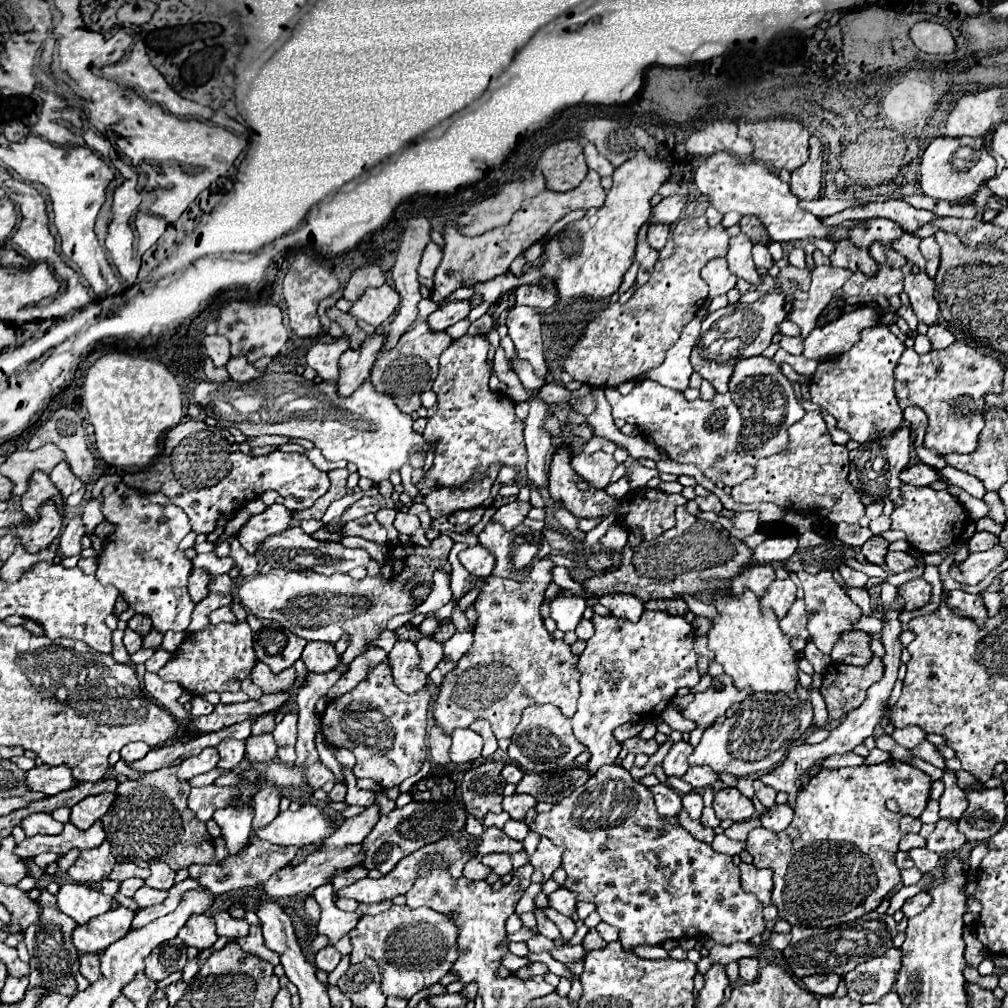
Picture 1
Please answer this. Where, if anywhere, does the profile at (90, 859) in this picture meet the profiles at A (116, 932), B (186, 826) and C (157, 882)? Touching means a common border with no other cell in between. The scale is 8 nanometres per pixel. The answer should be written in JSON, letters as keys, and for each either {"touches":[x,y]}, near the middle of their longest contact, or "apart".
{"A":"apart","B":{"touches":[111,851]},"C":"apart"}

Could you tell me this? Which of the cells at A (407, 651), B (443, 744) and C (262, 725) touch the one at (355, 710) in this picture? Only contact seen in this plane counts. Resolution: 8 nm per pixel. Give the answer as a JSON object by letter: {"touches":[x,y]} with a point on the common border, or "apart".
{"A":{"touches":[397,684]},"B":{"touches":[426,742]},"C":"apart"}

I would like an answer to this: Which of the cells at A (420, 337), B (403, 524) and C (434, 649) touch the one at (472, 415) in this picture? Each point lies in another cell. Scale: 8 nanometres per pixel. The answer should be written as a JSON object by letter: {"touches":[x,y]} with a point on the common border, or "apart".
{"A":{"touches":[438,364]},"B":"apart","C":"apart"}

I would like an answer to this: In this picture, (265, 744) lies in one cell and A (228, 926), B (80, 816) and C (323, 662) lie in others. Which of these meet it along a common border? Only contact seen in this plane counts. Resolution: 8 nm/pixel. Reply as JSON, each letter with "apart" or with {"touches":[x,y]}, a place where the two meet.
{"A":"apart","B":"apart","C":"apart"}

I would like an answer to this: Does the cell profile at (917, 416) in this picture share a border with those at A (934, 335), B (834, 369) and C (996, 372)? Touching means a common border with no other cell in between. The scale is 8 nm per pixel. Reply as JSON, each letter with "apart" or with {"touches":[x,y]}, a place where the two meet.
{"A":"apart","B":{"touches":[902,418]},"C":{"touches":[926,417]}}

